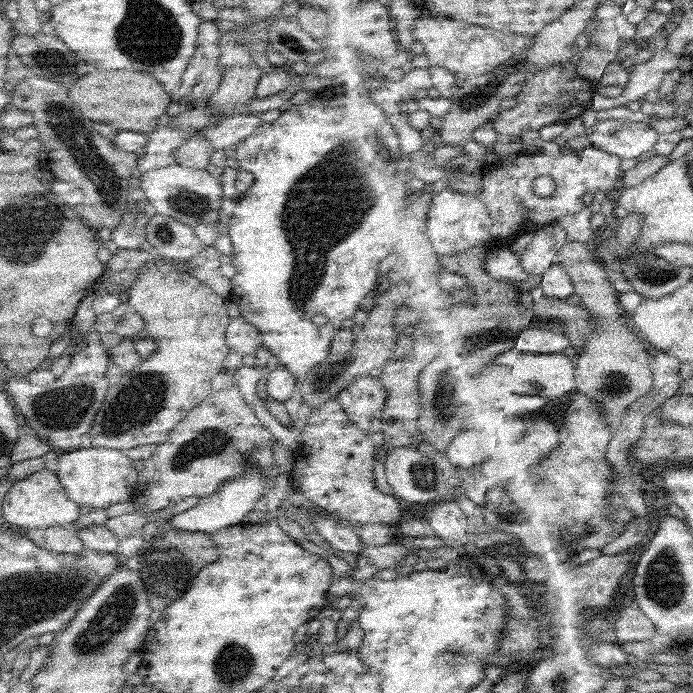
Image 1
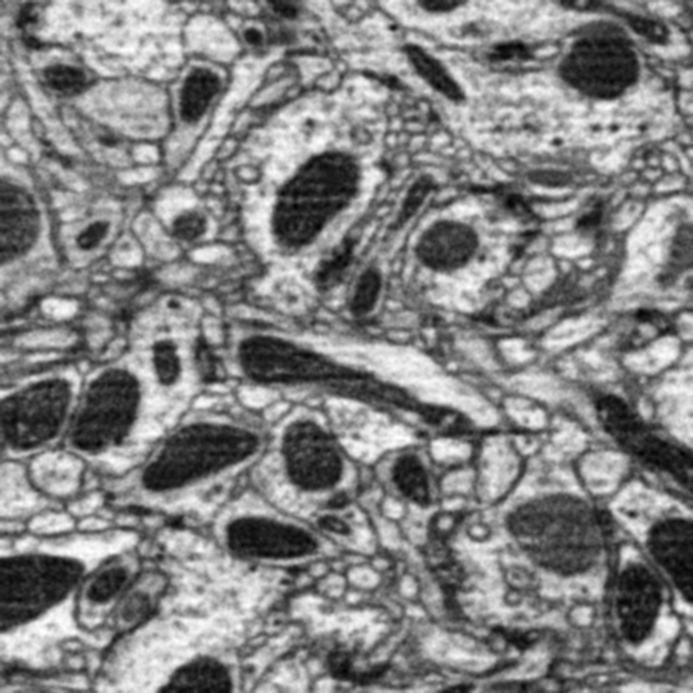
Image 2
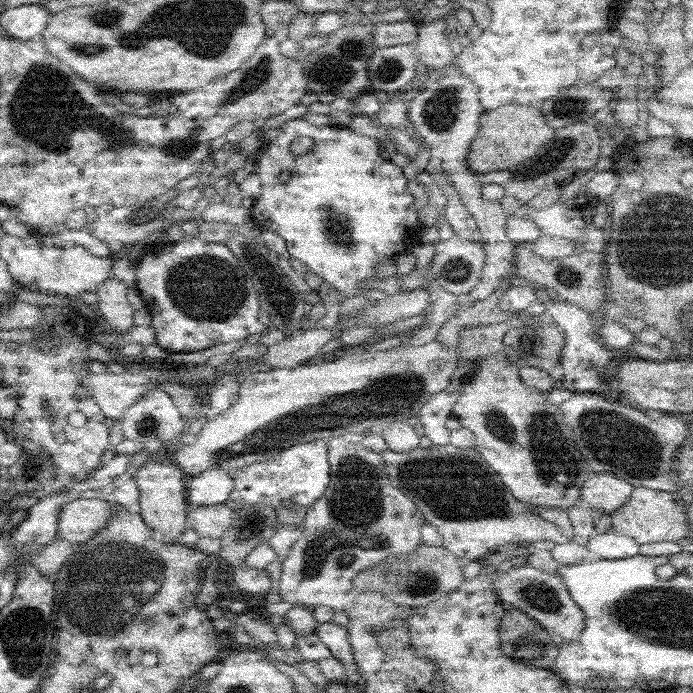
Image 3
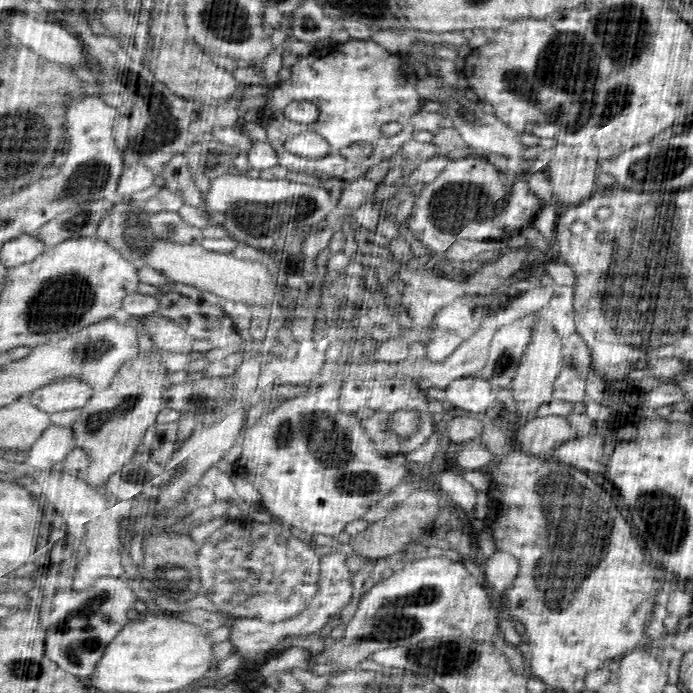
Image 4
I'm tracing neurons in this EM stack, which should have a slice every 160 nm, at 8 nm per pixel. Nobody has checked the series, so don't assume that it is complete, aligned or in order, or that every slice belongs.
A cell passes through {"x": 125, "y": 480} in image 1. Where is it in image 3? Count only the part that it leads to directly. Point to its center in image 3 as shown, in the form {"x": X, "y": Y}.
{"x": 603, "y": 493}

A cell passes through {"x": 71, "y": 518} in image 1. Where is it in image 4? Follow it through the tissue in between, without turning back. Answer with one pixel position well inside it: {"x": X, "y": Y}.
{"x": 16, "y": 429}

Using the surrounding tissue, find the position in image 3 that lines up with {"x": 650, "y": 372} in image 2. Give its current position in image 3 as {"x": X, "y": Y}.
{"x": 7, "y": 424}

